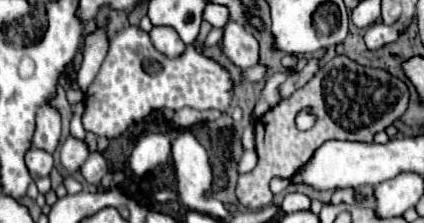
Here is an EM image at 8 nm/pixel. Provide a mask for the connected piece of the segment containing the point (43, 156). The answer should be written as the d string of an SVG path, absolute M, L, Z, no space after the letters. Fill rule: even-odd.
M28 150L26 152L26 166L34 178L50 176L52 172L52 156L44 150Z

